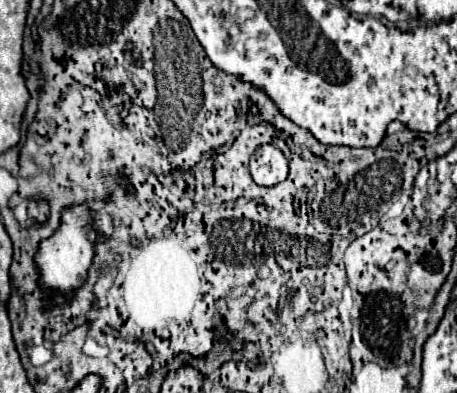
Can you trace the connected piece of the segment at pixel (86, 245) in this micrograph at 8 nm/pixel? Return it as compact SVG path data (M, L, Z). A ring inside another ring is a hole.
M73 207L63 213L63 225L55 231L53 237L41 243L35 255L35 263L41 269L43 287L69 293L85 281L87 269L93 259L93 241L89 233L91 233L91 213L87 211L87 207Z

